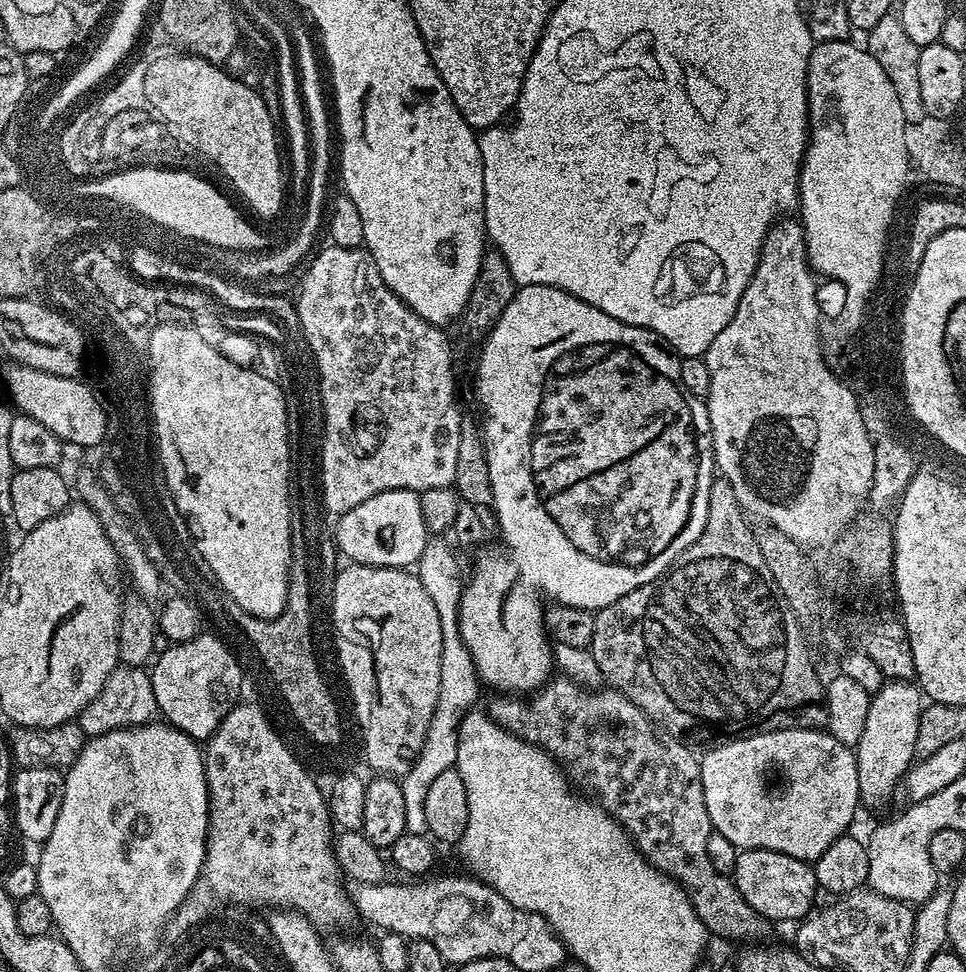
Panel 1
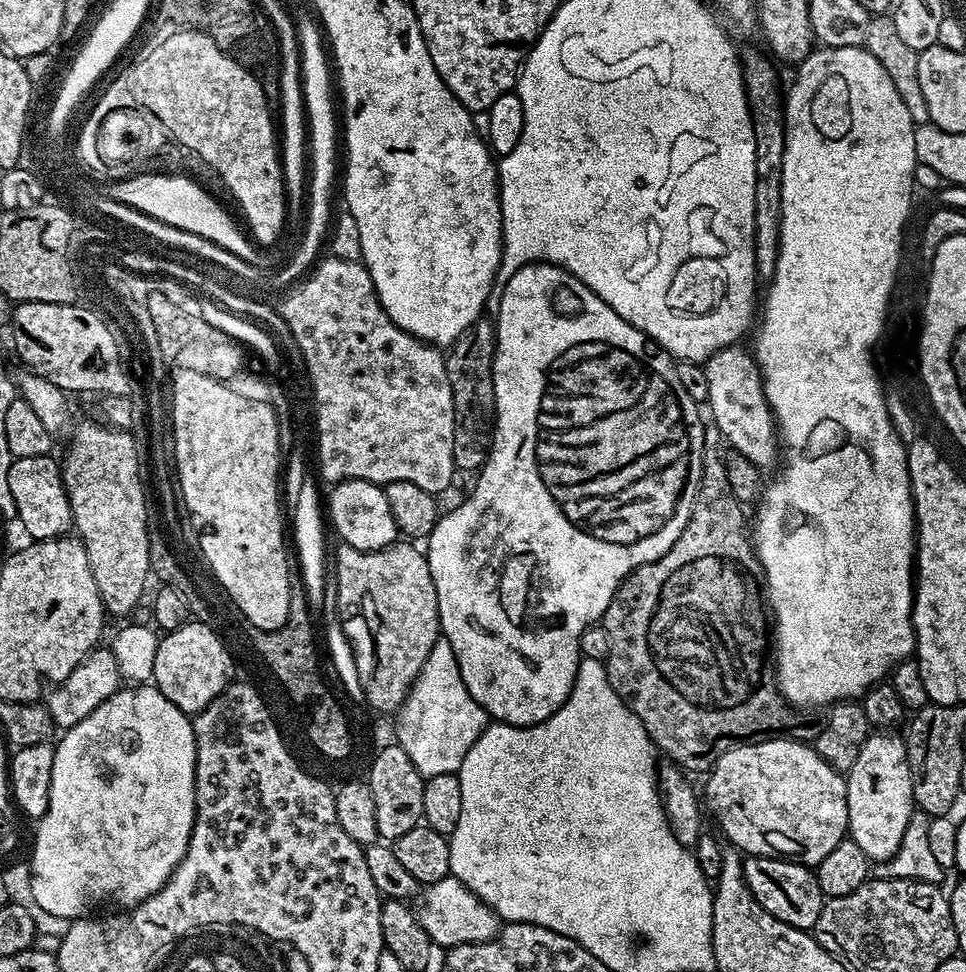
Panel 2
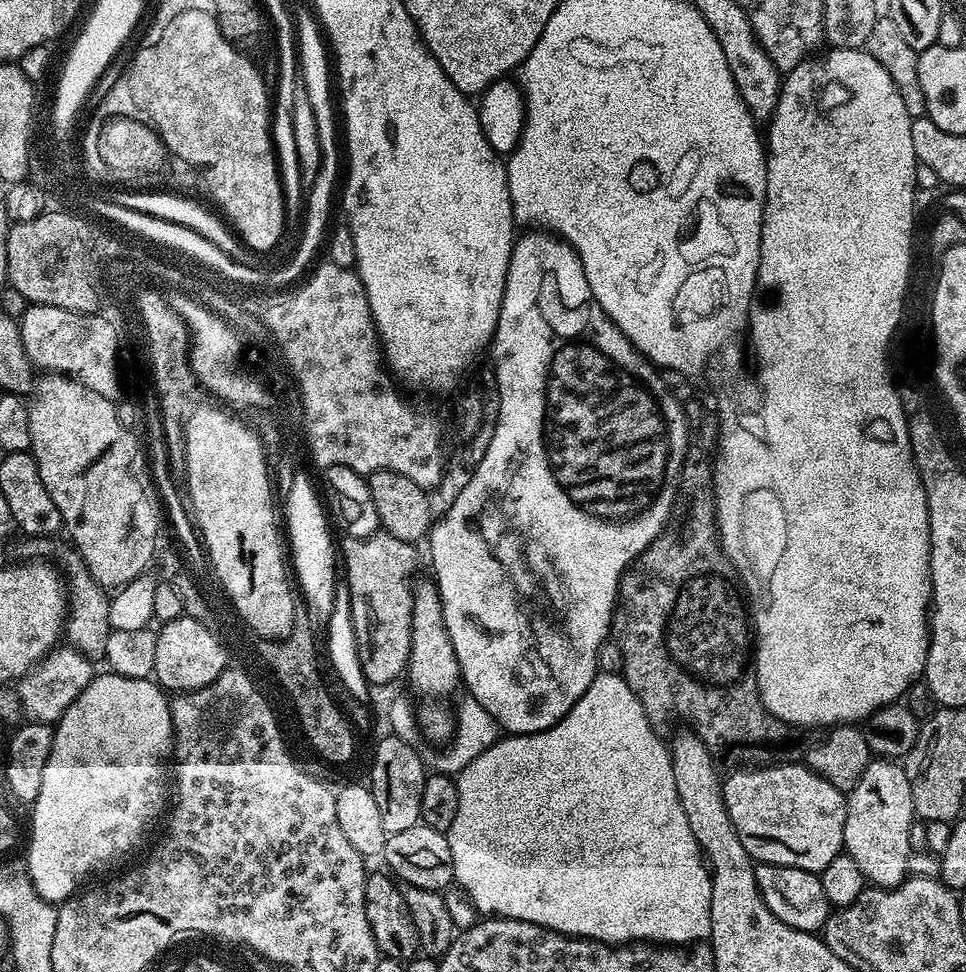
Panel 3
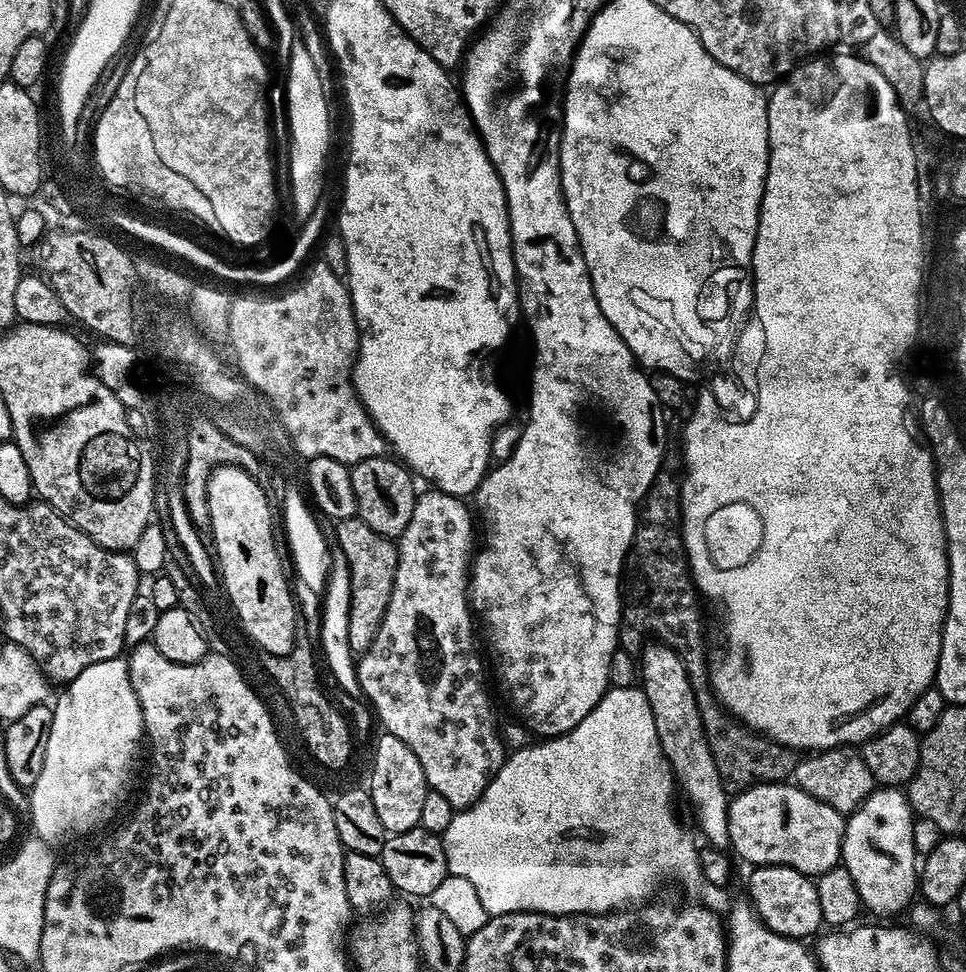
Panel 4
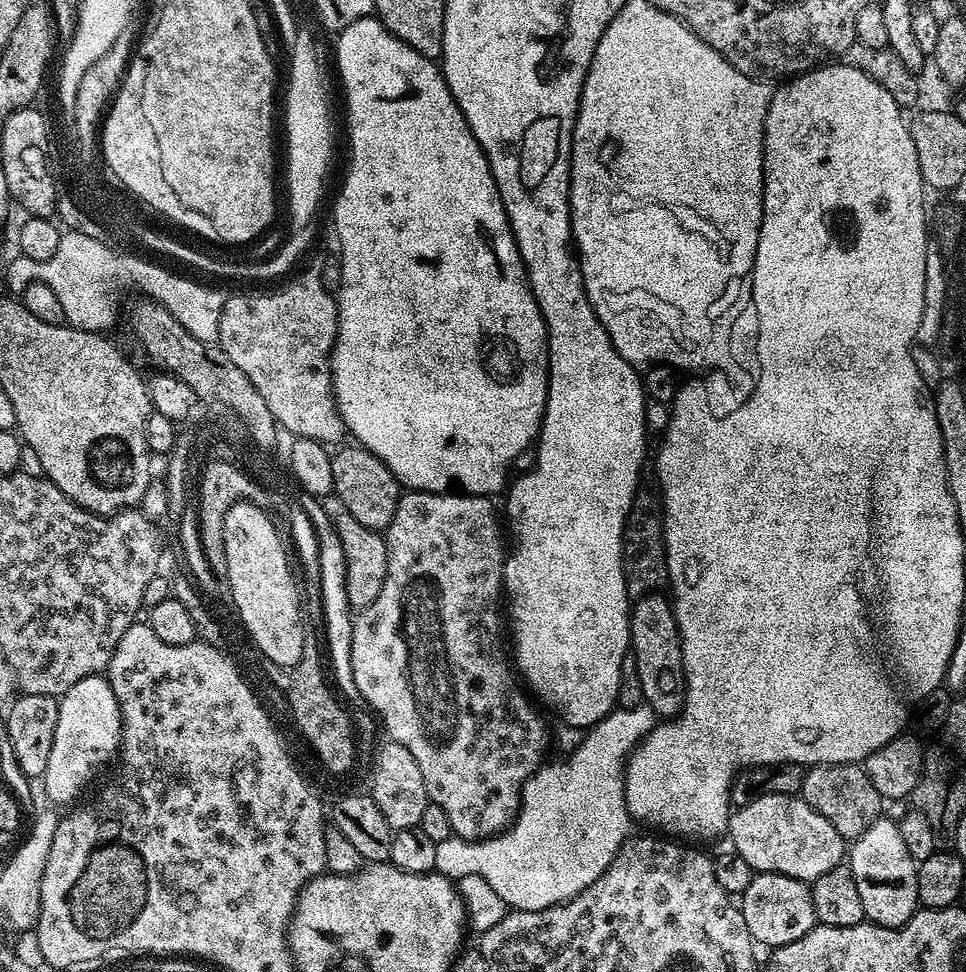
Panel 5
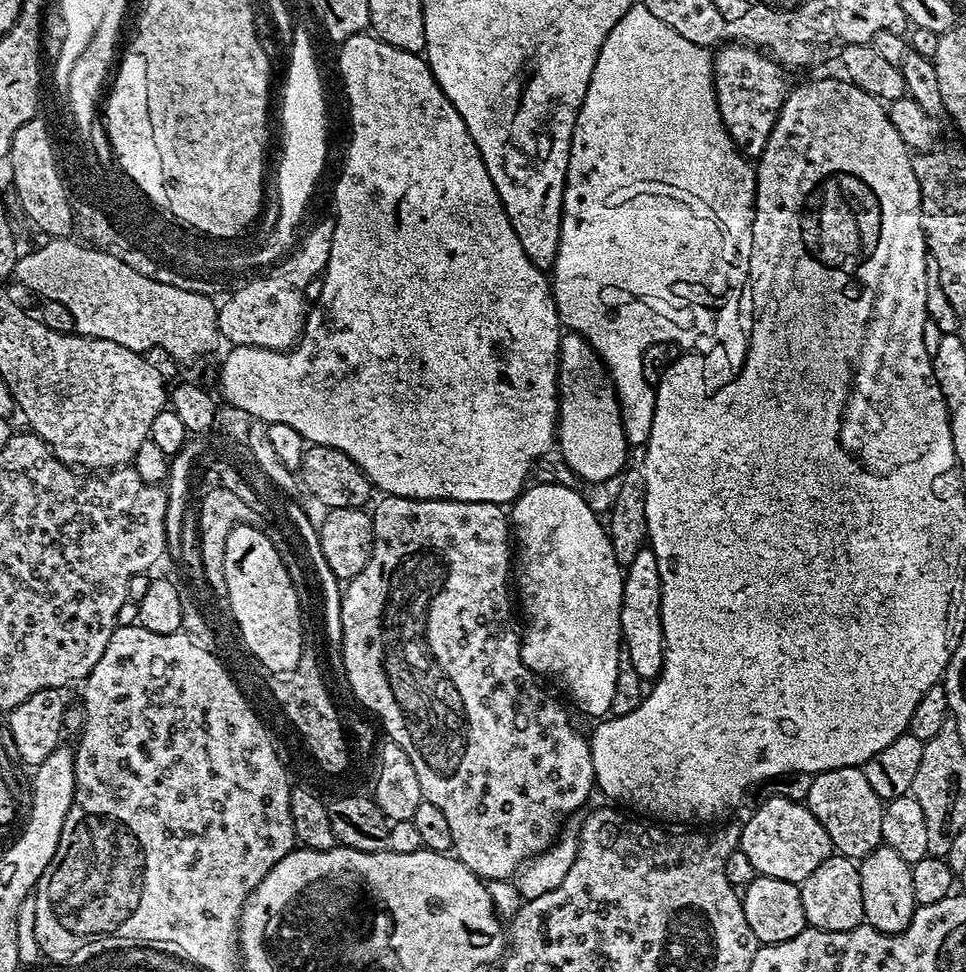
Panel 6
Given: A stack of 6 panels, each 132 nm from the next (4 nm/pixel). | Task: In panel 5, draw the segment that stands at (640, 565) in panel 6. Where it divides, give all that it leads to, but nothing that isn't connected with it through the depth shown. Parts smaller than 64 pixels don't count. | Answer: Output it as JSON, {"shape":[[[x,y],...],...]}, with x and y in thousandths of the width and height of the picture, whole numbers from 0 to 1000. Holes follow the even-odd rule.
{"shape":[[[672,607],[653,622],[650,635],[650,657],[652,659],[652,678],[658,682],[658,697],[663,703],[663,716],[666,723],[679,735],[696,735],[703,729],[708,711],[708,682],[704,672],[704,653],[700,647],[700,634],[690,612],[682,613],[682,608]]]}

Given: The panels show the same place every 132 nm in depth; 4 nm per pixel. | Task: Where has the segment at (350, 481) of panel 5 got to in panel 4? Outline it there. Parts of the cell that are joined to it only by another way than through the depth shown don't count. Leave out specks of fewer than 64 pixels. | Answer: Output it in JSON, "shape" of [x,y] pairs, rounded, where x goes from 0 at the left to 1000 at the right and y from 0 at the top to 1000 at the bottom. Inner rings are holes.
{"shape":[[[396,468],[363,478],[366,512],[370,513],[372,533],[383,541],[383,545],[403,553],[413,553],[416,545],[420,545],[420,537],[424,537],[424,529],[429,529],[433,501],[428,487],[413,472],[402,472]]]}

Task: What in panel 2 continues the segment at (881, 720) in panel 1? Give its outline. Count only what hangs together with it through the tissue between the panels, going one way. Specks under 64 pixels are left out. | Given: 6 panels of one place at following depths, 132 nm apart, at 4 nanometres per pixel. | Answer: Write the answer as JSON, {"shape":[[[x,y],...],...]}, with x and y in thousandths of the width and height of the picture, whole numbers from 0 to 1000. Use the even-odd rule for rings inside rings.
{"shape":[[[907,751],[900,756],[899,762],[888,775],[888,781],[884,788],[876,796],[878,805],[878,854],[877,859],[888,866],[892,879],[896,879],[900,886],[916,887],[934,869],[935,859],[938,857],[939,848],[942,846],[946,828],[946,813],[944,812],[944,797],[942,796],[942,784],[940,783],[940,767],[935,756],[924,755],[919,751]]]}

